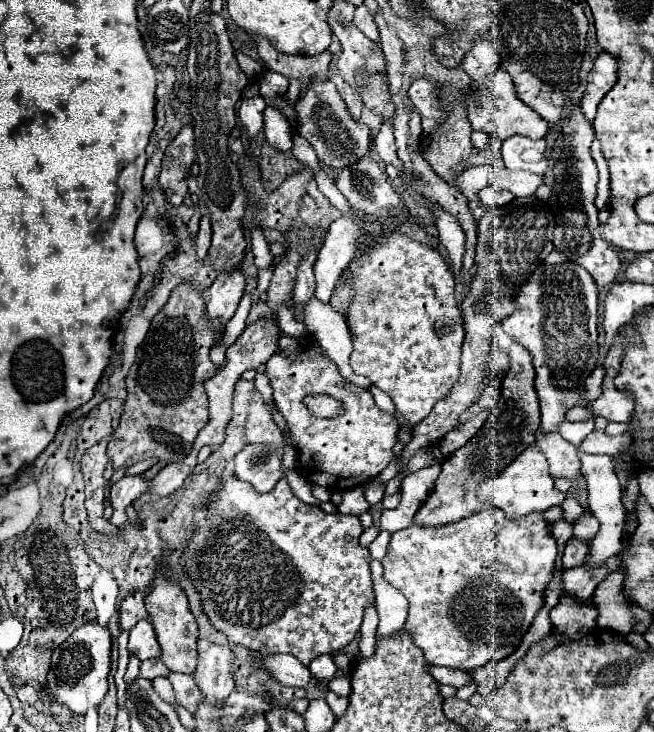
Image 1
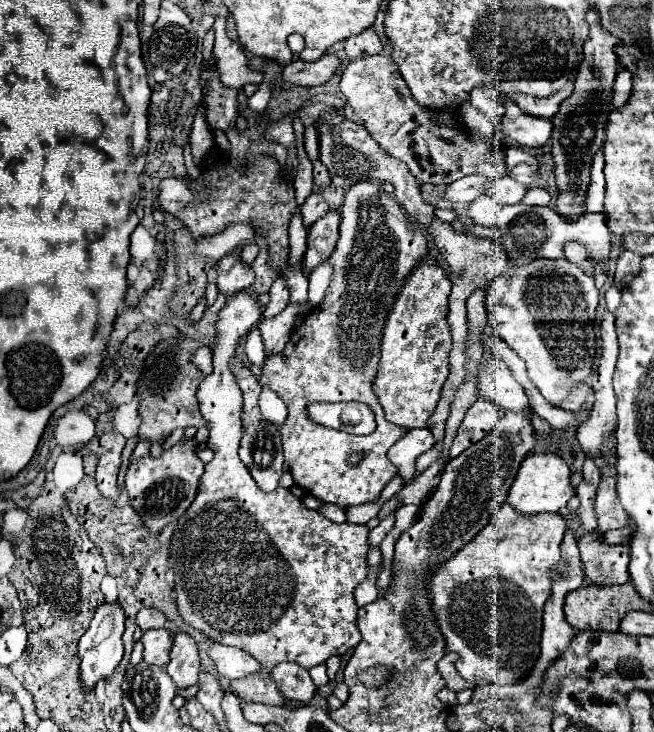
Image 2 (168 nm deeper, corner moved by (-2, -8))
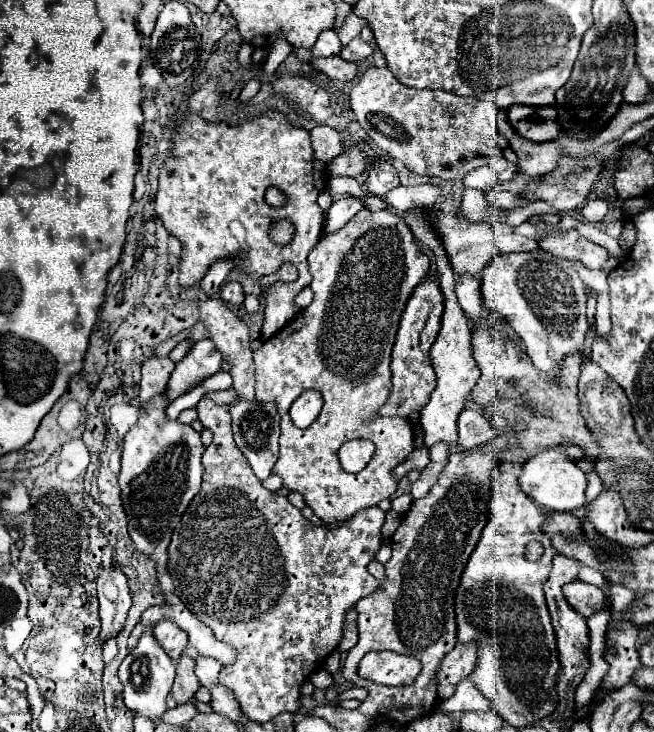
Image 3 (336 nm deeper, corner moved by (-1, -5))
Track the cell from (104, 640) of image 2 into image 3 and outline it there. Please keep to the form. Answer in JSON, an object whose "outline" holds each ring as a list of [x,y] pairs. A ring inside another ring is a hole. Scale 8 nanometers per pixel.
{"outline":[[[111,565],[109,569],[99,569],[97,575],[97,597],[99,597],[99,615],[101,615],[101,641],[117,635],[123,625],[127,611],[131,607],[131,593],[127,587],[125,573]]]}

